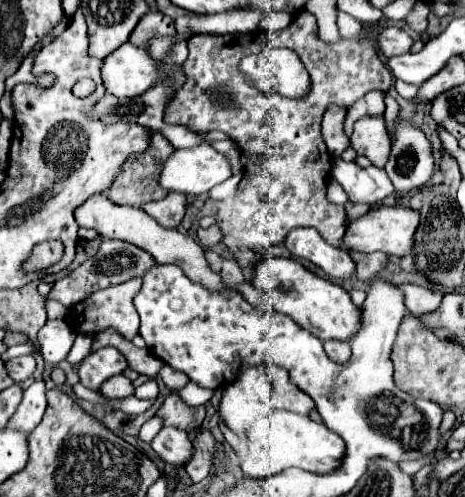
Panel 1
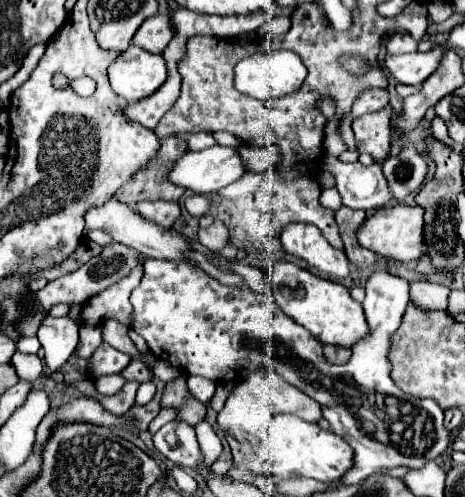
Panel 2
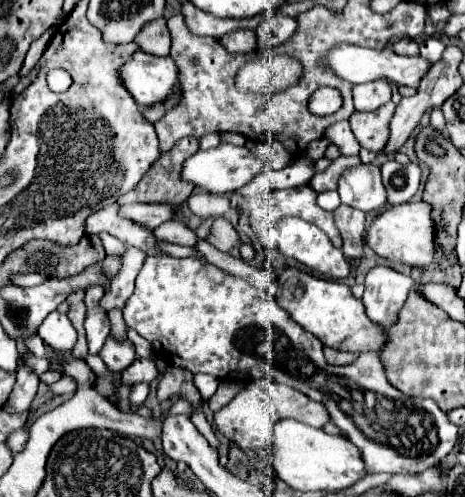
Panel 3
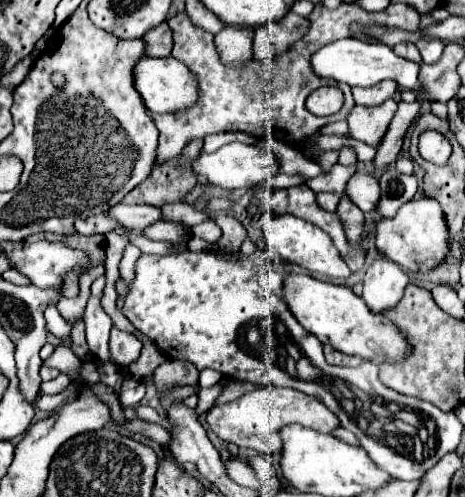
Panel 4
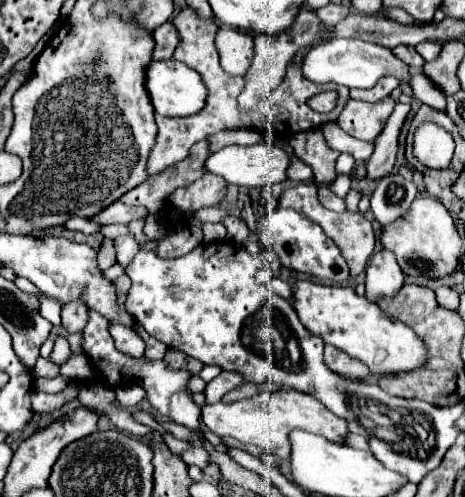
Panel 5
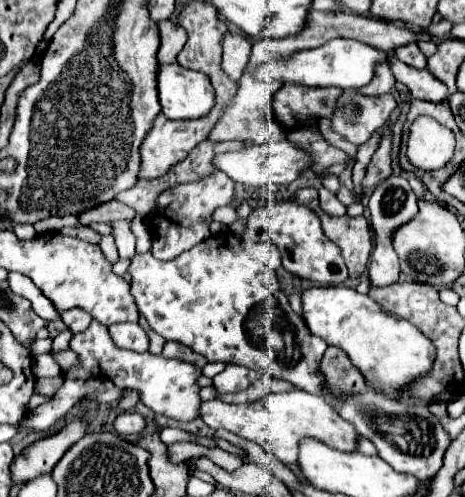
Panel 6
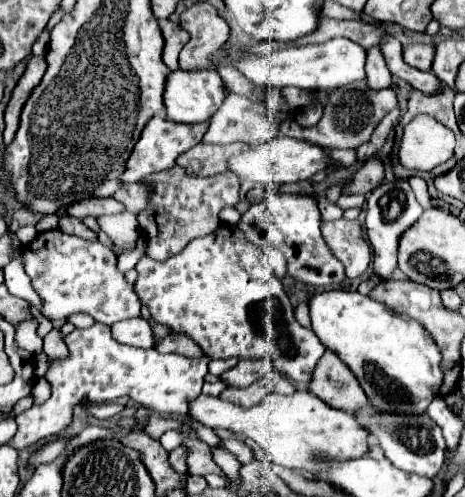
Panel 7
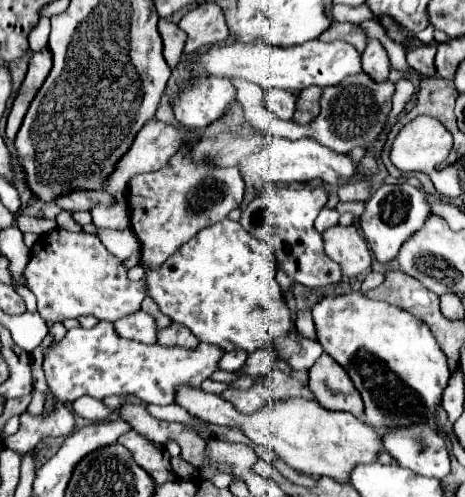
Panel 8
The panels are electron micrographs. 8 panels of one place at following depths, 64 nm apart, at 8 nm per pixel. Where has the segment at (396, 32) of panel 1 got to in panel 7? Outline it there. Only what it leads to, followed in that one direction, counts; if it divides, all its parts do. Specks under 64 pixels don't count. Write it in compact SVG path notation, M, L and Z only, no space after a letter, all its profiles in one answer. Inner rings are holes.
M410 44L410 46L404 46L404 62L418 70L430 72L434 52L436 52L434 44Z

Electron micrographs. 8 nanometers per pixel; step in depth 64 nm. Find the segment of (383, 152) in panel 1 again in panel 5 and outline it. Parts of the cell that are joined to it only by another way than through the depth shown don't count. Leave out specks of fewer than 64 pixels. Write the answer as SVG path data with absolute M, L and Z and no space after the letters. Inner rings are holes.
M390 96L380 102L374 102L374 104L350 98L344 106L344 110L340 112L336 124L356 140L374 142L376 136L382 132L394 106L396 106L396 102Z

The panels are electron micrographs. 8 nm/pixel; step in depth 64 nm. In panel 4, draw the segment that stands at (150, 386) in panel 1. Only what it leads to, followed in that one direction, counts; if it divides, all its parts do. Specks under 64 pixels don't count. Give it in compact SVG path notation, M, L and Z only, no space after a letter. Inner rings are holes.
M126 378L124 384L122 384L122 388L120 388L120 404L124 408L136 406L144 398L144 394L146 394L144 382L134 380L134 378Z

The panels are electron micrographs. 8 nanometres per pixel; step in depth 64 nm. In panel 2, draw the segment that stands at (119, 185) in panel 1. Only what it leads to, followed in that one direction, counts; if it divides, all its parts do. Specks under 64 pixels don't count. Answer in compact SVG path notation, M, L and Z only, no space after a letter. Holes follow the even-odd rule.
M170 136L162 140L158 154L148 162L144 170L140 170L128 188L122 188L116 198L124 204L136 204L140 200L180 200L184 194L182 186L176 186L168 180L168 172L174 162L188 152L184 140Z

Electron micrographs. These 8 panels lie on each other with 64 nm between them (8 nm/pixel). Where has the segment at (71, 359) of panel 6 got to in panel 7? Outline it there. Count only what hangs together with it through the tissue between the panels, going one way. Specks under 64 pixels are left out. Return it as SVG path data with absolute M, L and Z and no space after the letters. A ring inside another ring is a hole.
M52 328L44 336L44 352L48 354L48 358L66 358L68 356L68 348L60 336L62 336L60 328Z

